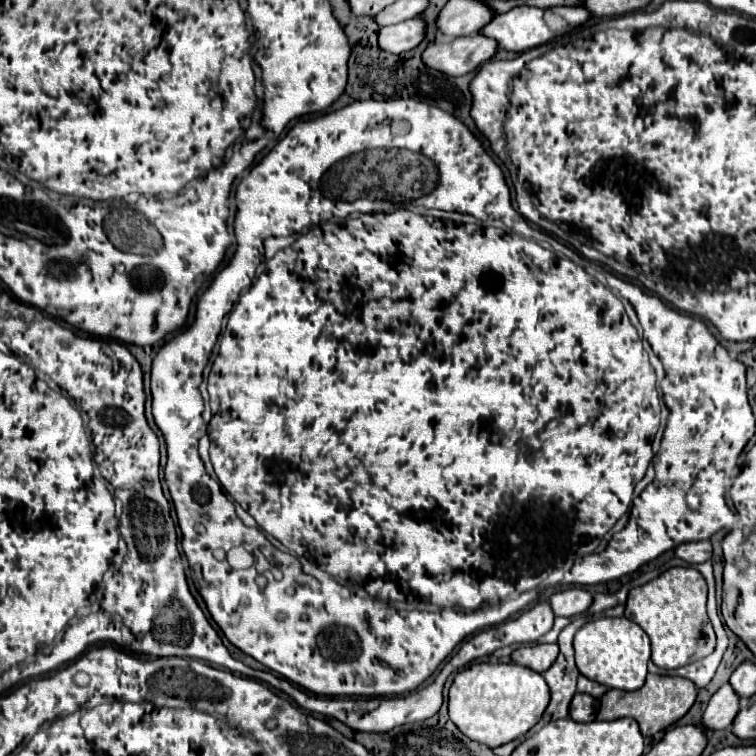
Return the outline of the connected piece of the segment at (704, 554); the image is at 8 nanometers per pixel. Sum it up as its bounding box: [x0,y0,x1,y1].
[675,540,711,564]

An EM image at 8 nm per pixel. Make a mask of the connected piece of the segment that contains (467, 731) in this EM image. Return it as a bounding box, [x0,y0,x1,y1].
[449,662,549,748]

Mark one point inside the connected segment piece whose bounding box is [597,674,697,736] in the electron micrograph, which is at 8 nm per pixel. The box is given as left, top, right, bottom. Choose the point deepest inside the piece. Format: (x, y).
(663, 700)

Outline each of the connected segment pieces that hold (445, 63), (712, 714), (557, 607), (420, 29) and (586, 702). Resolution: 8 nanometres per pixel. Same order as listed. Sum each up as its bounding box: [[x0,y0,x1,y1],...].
[[421,34,497,76],[697,684,739,730],[549,588,593,616],[379,18,425,54],[569,694,597,722]]

